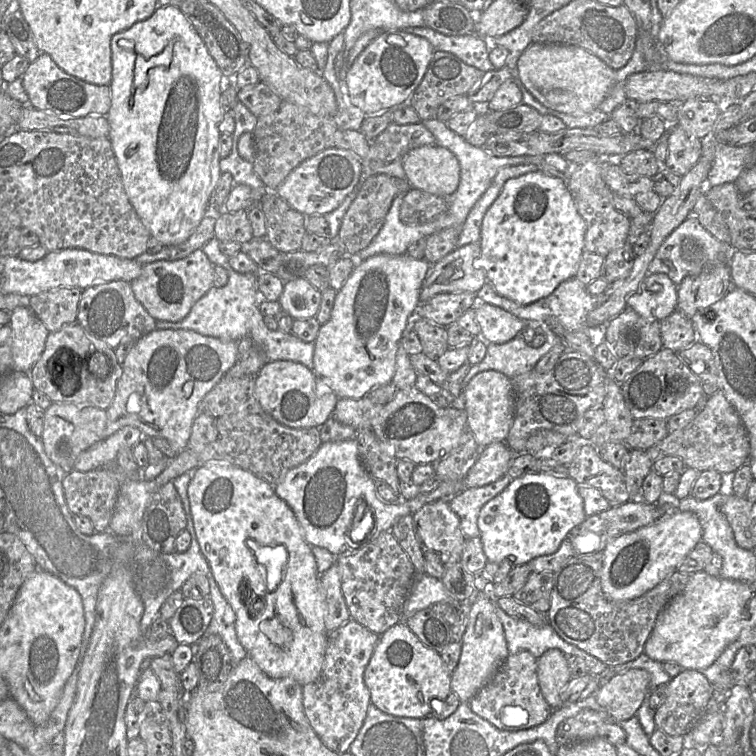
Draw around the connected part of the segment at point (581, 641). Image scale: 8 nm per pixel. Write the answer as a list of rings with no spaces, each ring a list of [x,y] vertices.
[[[603,552],[577,554],[553,573],[551,604],[547,622],[567,643],[597,658],[608,667],[623,665],[638,658],[652,633],[657,616],[679,594],[691,574],[674,571],[657,586],[632,600],[612,600],[601,588]]]

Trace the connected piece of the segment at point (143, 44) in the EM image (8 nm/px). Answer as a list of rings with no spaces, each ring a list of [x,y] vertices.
[[[177,6],[158,7],[147,19],[136,22],[130,28],[115,33],[111,38],[112,79],[110,82],[111,106],[107,119],[109,123],[108,138],[121,173],[122,184],[127,197],[150,235],[164,246],[177,245],[186,241],[207,213],[210,197],[222,174],[219,162],[219,124],[224,111],[221,105],[222,86],[226,82],[221,70],[207,50],[205,43],[190,21]]]

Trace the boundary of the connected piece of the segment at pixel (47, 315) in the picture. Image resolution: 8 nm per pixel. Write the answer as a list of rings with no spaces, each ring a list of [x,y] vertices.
[[[59,287],[37,294],[29,299],[29,307],[50,332],[75,323],[83,290]]]

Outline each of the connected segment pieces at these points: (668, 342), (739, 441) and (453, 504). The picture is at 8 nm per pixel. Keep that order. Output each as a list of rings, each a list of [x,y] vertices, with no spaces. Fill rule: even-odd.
[[[677,309],[660,321],[660,333],[663,348],[675,353],[688,348],[697,340],[692,320]]]
[[[722,391],[708,397],[703,409],[683,429],[668,433],[660,442],[646,451],[652,461],[665,456],[682,459],[686,467],[700,472],[715,470],[721,474],[735,472],[749,463],[750,440],[743,421]]]
[[[504,475],[497,481],[481,487],[468,488],[457,494],[450,502],[450,508],[460,519],[460,526],[467,539],[480,536],[477,520],[482,507],[500,494],[513,479]]]

